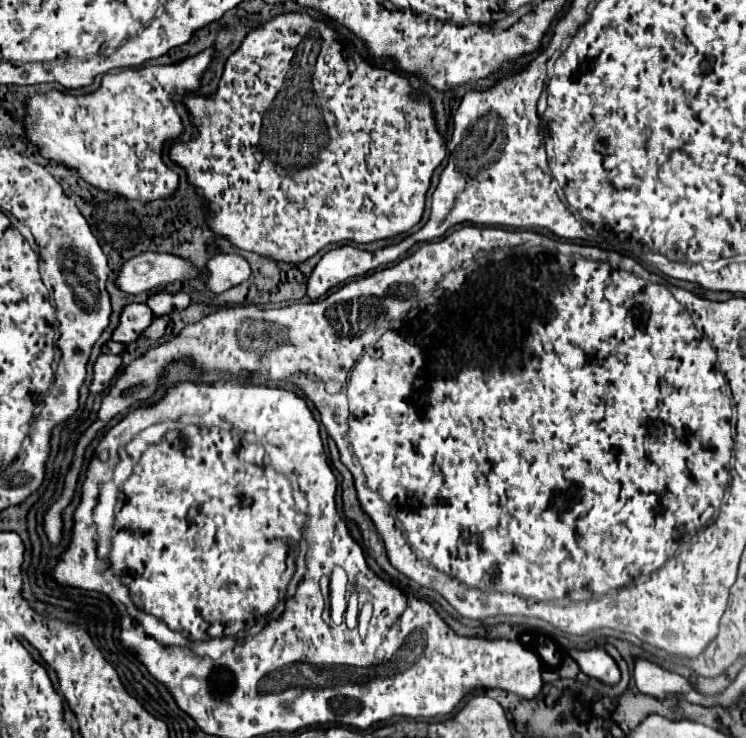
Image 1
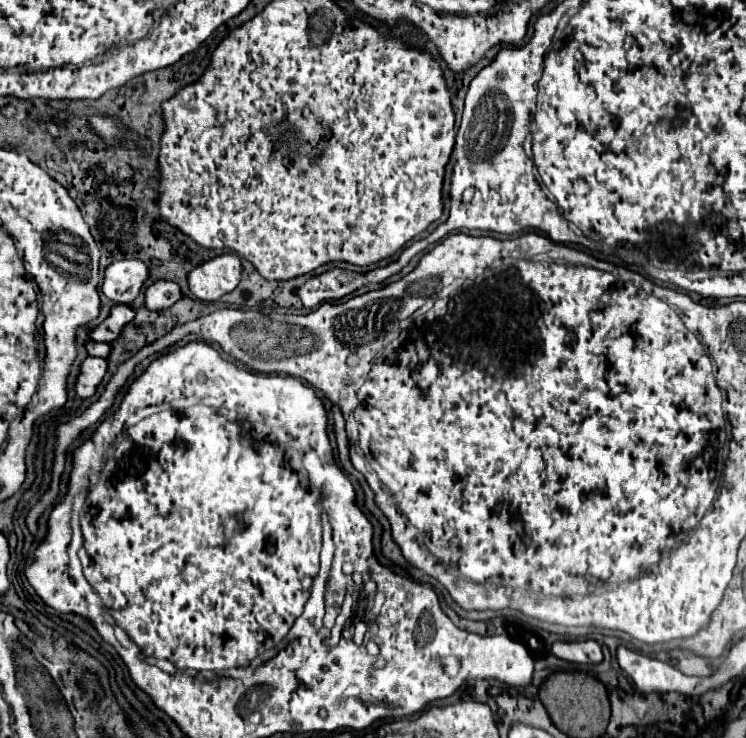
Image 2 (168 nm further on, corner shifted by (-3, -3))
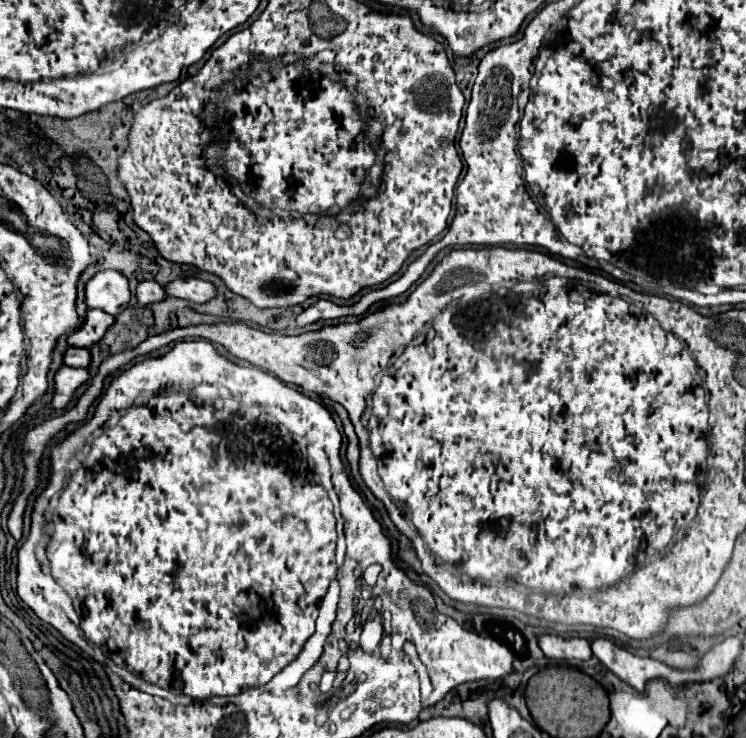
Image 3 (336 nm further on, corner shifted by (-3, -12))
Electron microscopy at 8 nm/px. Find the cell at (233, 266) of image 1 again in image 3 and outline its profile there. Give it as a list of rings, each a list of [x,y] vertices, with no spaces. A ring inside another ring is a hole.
[[[195,276],[173,280],[171,284],[165,286],[165,290],[167,290],[169,296],[183,298],[183,300],[197,302],[197,304],[205,304],[205,302],[209,302],[217,296],[215,284],[211,284],[207,280],[201,280],[201,278],[195,278]]]

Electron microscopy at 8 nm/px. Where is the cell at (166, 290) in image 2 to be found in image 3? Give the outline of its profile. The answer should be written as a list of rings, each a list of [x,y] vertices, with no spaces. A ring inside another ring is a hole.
[[[147,280],[147,282],[139,282],[137,286],[137,300],[141,306],[151,306],[157,304],[161,300],[167,298],[167,292],[163,286],[159,286],[155,280]]]

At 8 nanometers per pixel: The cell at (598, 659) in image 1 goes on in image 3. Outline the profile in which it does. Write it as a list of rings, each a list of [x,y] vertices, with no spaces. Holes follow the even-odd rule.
[[[541,636],[539,646],[553,660],[589,660],[593,656],[591,644],[583,638],[563,640],[559,636]]]

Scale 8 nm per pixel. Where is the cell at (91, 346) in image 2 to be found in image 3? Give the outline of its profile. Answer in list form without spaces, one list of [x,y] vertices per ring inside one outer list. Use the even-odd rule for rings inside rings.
[[[67,348],[65,352],[65,364],[73,368],[87,368],[91,362],[91,352],[85,348]]]

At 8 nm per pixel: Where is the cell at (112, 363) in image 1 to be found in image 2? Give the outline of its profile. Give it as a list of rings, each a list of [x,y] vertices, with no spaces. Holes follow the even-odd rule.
[[[87,357],[81,363],[81,371],[79,371],[77,381],[75,381],[75,393],[81,399],[87,399],[87,397],[95,395],[95,389],[101,383],[105,373],[107,373],[107,361],[105,359],[101,359],[101,357]]]

